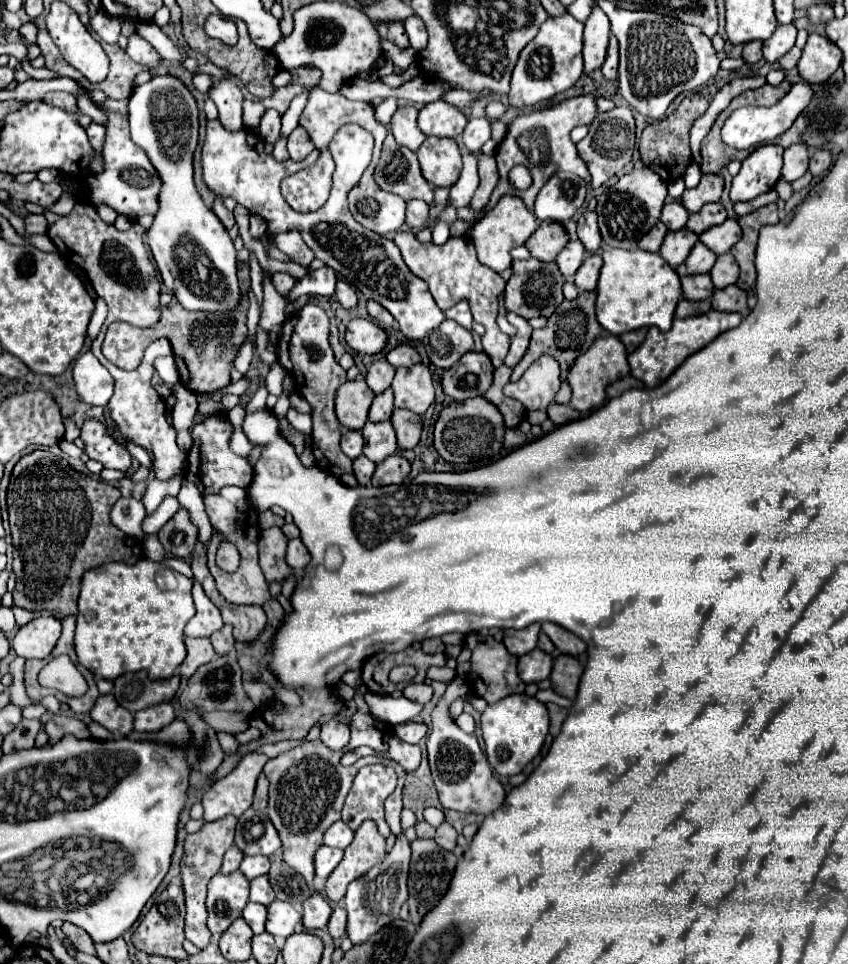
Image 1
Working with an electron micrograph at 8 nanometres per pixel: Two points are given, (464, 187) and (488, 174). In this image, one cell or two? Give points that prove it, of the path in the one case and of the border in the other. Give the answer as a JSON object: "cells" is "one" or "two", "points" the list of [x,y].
{"cells":"two","points":[[469,207],[469,204],[471,203],[471,200],[473,199],[474,193],[477,191],[480,182],[480,178],[478,175],[478,160],[475,154]]}

